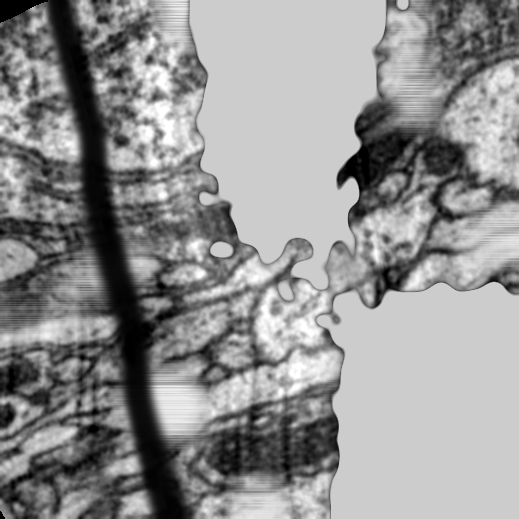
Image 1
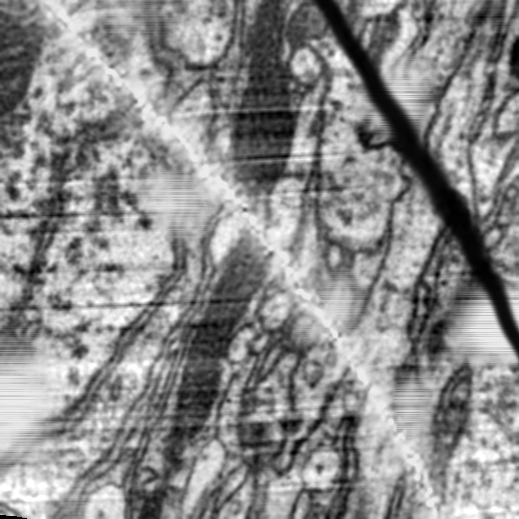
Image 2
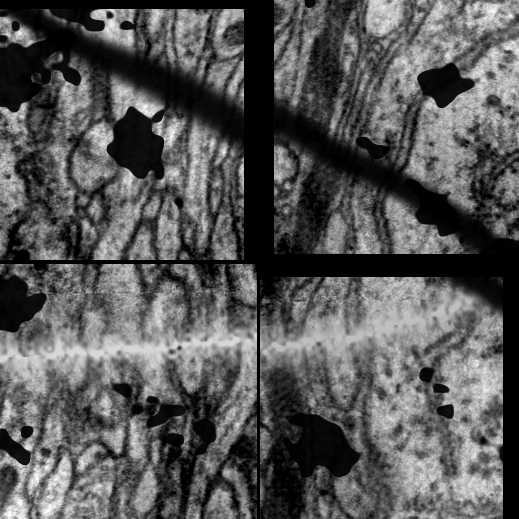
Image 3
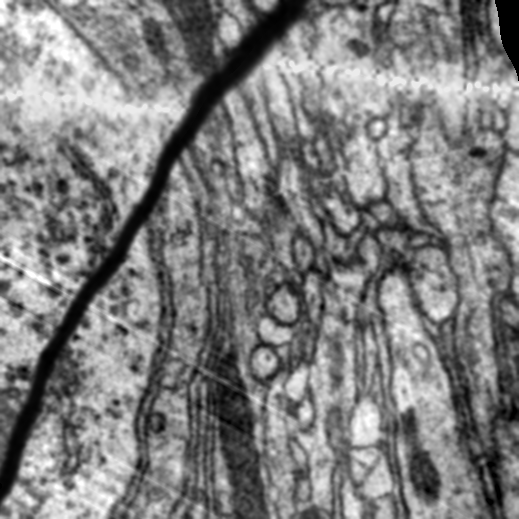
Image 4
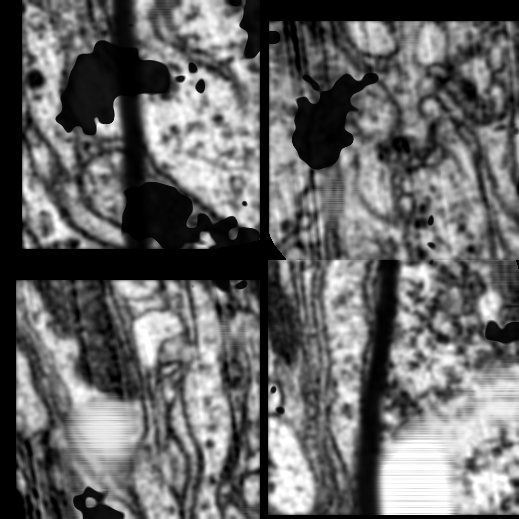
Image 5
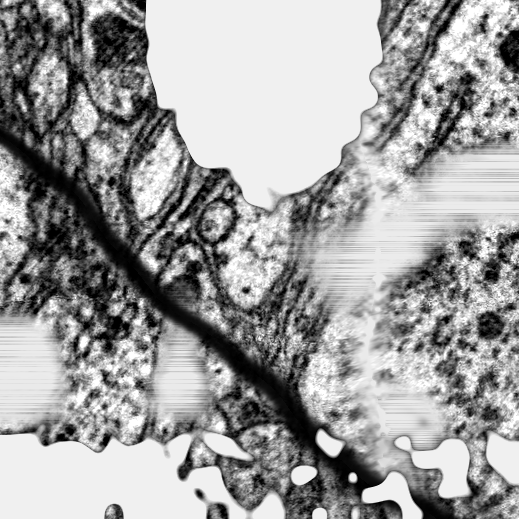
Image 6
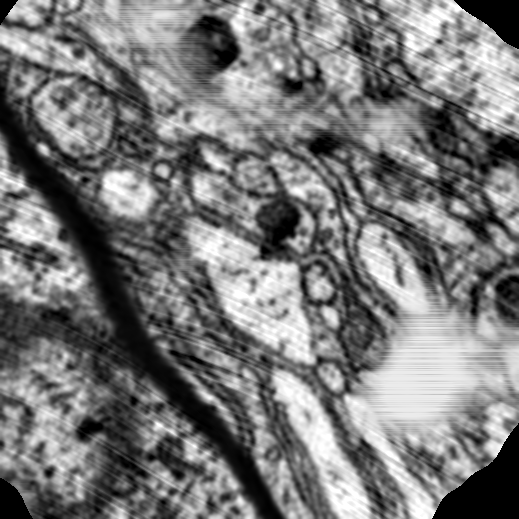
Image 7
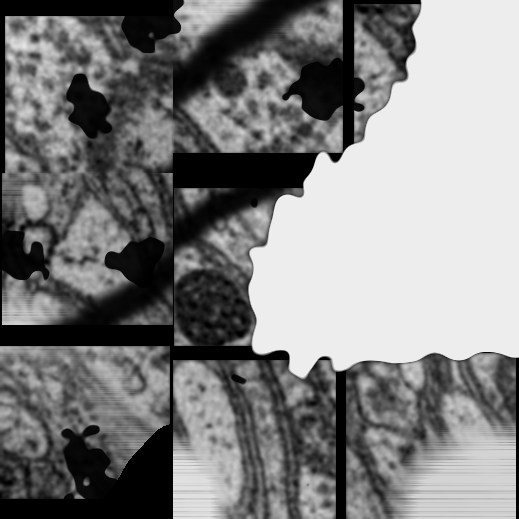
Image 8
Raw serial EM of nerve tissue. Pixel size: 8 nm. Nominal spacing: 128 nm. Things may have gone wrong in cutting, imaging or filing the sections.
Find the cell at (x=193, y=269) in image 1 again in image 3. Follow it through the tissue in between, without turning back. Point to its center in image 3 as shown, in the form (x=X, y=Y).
(x=280, y=166)

